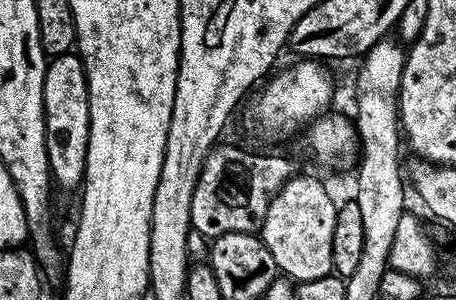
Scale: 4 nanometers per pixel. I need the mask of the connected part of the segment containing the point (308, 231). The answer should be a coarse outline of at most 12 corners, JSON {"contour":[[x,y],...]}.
{"contour":[[296,174],[261,239],[292,281],[332,275],[337,200]]}

